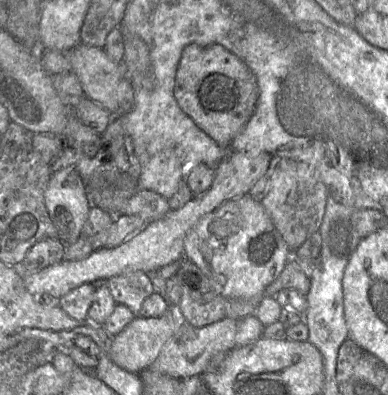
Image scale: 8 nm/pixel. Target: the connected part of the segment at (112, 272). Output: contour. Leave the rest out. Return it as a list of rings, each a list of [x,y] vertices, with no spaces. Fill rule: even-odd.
[[[231,150],[229,154],[214,168],[214,180],[211,187],[202,194],[195,195],[182,208],[170,211],[164,217],[148,222],[140,231],[115,247],[103,247],[94,250],[82,260],[63,260],[57,264],[46,267],[31,274],[25,274],[23,281],[26,289],[32,295],[48,293],[56,299],[60,299],[73,289],[85,283],[100,284],[111,277],[132,272],[142,271],[145,273],[158,272],[162,267],[171,263],[179,263],[185,258],[184,239],[193,226],[205,215],[211,213],[225,202],[241,197],[249,193],[254,183],[265,174],[269,176],[269,167],[273,166],[271,154],[267,152],[240,152]]]

